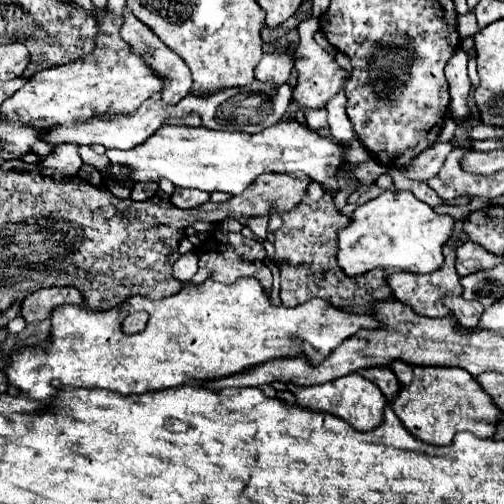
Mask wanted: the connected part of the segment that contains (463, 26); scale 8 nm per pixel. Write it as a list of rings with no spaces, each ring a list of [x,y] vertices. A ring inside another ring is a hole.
[[[463,14],[457,18],[459,20],[459,36],[461,38],[467,38],[467,36],[473,36],[479,28],[475,24],[475,16],[473,14]]]

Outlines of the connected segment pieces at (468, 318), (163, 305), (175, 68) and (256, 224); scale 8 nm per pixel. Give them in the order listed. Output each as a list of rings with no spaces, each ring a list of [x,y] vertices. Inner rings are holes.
[[[447,296],[443,302],[455,314],[459,324],[463,324],[463,328],[475,328],[485,310],[483,304],[479,304],[477,300],[467,302],[463,296]]]
[[[241,278],[233,286],[225,286],[213,280],[205,280],[195,286],[187,282],[183,284],[183,290],[179,294],[163,300],[129,296],[121,306],[109,310],[93,310],[85,302],[79,306],[65,304],[55,308],[51,312],[51,330],[45,340],[49,342],[49,346],[43,348],[43,342],[37,342],[35,346],[17,342],[9,354],[5,376],[9,384],[29,394],[29,400],[43,402],[55,398],[57,392],[65,388],[107,388],[119,394],[143,394],[151,390],[183,386],[195,380],[215,380],[239,374],[269,358],[293,356],[299,352],[305,352],[311,364],[319,364],[335,346],[339,346],[345,338],[357,334],[361,328],[375,328],[375,320],[367,314],[339,310],[321,298],[311,298],[299,308],[277,308],[263,294],[259,280],[255,278]],[[133,312],[149,312],[147,328],[139,334],[125,334],[121,324]]]
[[[125,12],[122,15],[123,24],[121,24],[121,38],[125,40],[125,42],[129,42],[131,46],[131,52],[133,54],[139,54],[141,56],[141,60],[153,70],[153,74],[155,76],[159,76],[159,80],[163,82],[163,90],[161,90],[161,94],[163,94],[163,100],[165,102],[169,102],[169,104],[177,104],[183,96],[187,96],[189,94],[189,90],[191,90],[191,72],[189,72],[189,68],[187,68],[187,64],[183,62],[183,58],[179,56],[179,54],[175,54],[171,48],[167,48],[161,40],[159,40],[159,36],[149,28],[149,26],[145,26],[139,18],[135,18],[131,12]]]
[[[269,216],[263,218],[251,218],[251,222],[247,222],[247,226],[253,230],[255,236],[259,238],[267,238],[267,224],[269,224]]]

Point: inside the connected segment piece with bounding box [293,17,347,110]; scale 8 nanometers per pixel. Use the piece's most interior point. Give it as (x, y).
(317, 82)

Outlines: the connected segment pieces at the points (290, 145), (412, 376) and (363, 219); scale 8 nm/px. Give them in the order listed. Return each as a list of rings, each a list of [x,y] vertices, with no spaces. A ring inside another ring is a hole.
[[[279,122],[259,134],[163,124],[151,138],[131,150],[107,150],[107,158],[115,164],[129,166],[129,178],[133,182],[159,182],[159,178],[167,178],[177,188],[241,194],[259,174],[305,172],[311,180],[319,182],[323,188],[328,187],[336,195],[335,170],[343,162],[343,152],[341,144],[319,136],[301,122]]]
[[[395,360],[391,368],[399,378],[399,392],[393,398],[391,408],[415,438],[433,446],[447,446],[461,430],[471,432],[477,438],[493,436],[501,412],[491,404],[491,398],[479,388],[469,372],[463,372],[463,368],[413,366],[401,360]]]
[[[385,190],[363,206],[357,206],[351,226],[339,230],[339,266],[347,276],[359,276],[373,268],[405,270],[429,274],[443,266],[443,246],[449,242],[455,220],[437,214],[431,206],[417,200],[409,190]]]

